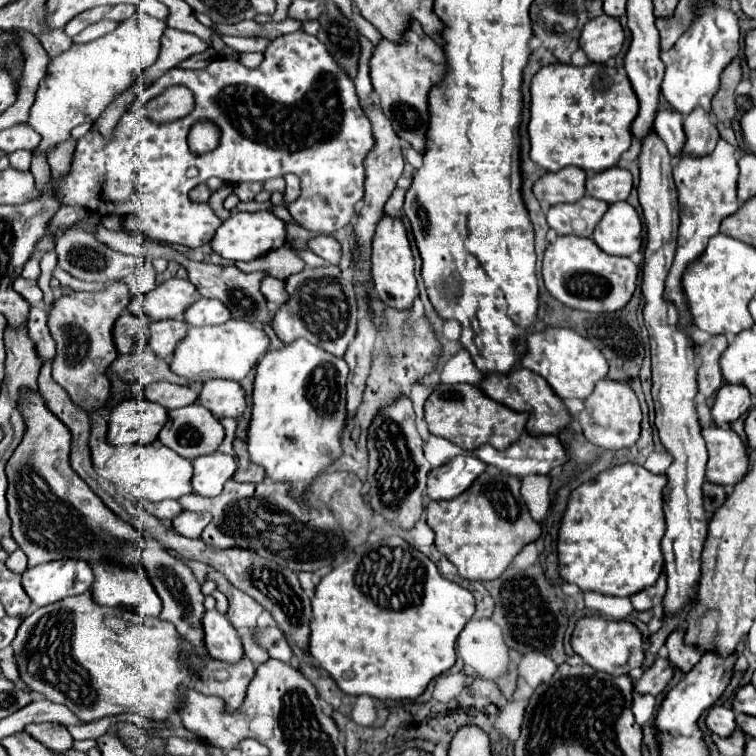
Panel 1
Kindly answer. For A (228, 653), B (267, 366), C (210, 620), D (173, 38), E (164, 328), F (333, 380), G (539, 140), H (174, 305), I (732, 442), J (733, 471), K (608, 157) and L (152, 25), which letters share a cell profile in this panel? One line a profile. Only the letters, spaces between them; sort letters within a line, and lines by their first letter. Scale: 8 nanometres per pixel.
A C
B F
D
E
G K
H
I J
L

